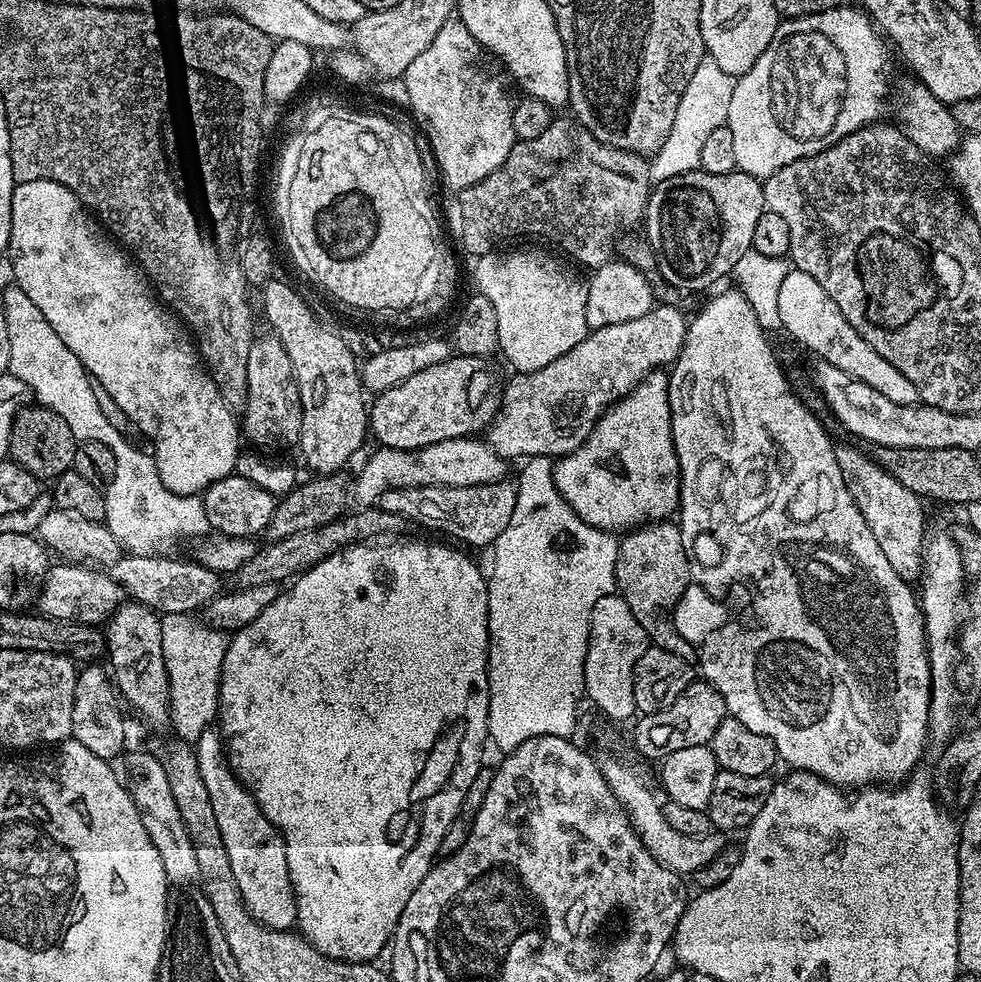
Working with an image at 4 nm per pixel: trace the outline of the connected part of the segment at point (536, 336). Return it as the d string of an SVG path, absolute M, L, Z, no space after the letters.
M520 248L517 252L500 251L504 250L490 251L475 261L479 295L490 298L490 306L494 306L494 314L498 314L499 351L504 352L505 358L516 367L515 371L523 374L542 370L542 366L550 366L554 358L562 358L566 350L574 350L574 346L578 346L578 342L582 342L582 338L588 336L590 331L586 322L588 285L585 277L582 278L575 272L577 271L575 267L569 266L559 255L551 251L539 252L536 248Z

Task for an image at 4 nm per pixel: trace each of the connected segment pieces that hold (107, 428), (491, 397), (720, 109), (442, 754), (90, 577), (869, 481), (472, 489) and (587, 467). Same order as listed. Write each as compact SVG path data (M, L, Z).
M9 286L4 292L4 304L2 310L6 314L6 331L10 334L10 362L8 372L17 376L22 382L26 382L29 393L36 396L41 405L46 408L53 408L59 414L66 426L70 426L70 434L78 442L93 440L102 442L110 446L115 456L115 474L112 482L104 490L106 502L106 514L104 523L111 533L118 538L121 547L131 555L159 555L171 551L174 540L180 536L194 540L206 536L211 528L209 518L206 516L206 508L201 495L178 495L174 494L165 483L158 472L156 459L151 453L144 453L132 446L112 425L110 417L104 413L104 408L100 405L101 397L94 387L87 370L82 366L82 362L68 349L66 342L54 334L54 326L46 322L42 310L30 302L30 298L21 288Z
M453 354L446 362L438 362L438 366L426 366L426 370L418 370L418 374L406 378L406 382L379 393L373 399L376 401L370 404L370 432L372 436L376 435L376 444L414 452L418 448L442 442L443 439L475 437L483 433L502 408L502 379L492 369L492 362L482 356Z
M705 55L683 92L670 134L649 163L648 176L654 184L700 168L703 143L712 130L727 123L734 84L735 77L726 74L712 56Z
M377 538L371 542L361 542L346 546L341 552L330 554L322 562L308 568L305 572L295 577L293 588L285 587L280 596L254 622L239 629L229 639L228 649L222 662L222 674L220 675L220 710L218 713L218 731L223 739L228 765L232 767L236 777L247 788L251 788L262 814L270 818L274 827L279 828L286 842L286 866L290 866L290 882L294 886L296 895L296 924L298 931L305 940L309 940L322 954L326 954L332 960L349 960L355 964L367 964L375 961L380 951L389 947L392 934L396 930L396 924L402 918L402 910L406 910L406 902L410 902L410 894L418 890L418 882L426 878L426 874L440 856L439 847L442 838L449 830L451 822L462 806L462 800L466 797L466 790L478 774L484 759L484 744L489 743L488 738L488 707L490 706L490 690L488 689L488 581L485 573L480 573L480 568L466 556L459 547L448 544L435 544L432 540L400 540L404 538Z
M80 562L60 563L64 564L53 563L49 567L42 580L44 589L40 592L39 611L51 620L100 626L125 603L126 589L118 582L114 582L107 571L97 570Z
M855 443L835 445L838 458L838 470L842 470L842 482L846 482L846 490L854 498L862 518L866 518L866 526L874 534L878 546L882 546L882 554L894 566L897 574L909 582L921 579L924 566L924 508L921 497L915 496L898 478L894 478L871 455L868 456Z
M512 478L461 488L386 489L378 503L382 511L398 514L405 522L412 522L415 516L421 516L424 520L432 520L434 527L452 532L453 541L461 540L456 542L469 544L472 548L485 547L484 549L495 544L498 534L506 530L506 522L510 522L510 514L514 514L515 505L516 480Z
M657 370L630 390L628 396L605 408L590 438L568 456L555 461L552 477L566 502L590 526L604 532L624 534L633 526L664 522L680 507L680 467L672 437L672 415L668 397L668 372Z

